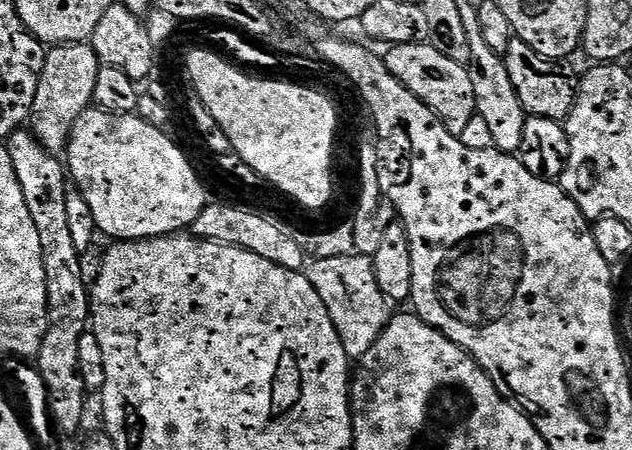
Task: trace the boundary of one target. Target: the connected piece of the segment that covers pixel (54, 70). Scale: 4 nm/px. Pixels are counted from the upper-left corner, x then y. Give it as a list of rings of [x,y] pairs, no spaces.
[[[85,42],[56,46],[47,53],[40,84],[36,88],[36,100],[32,104],[29,125],[49,154],[65,155],[76,120],[80,120],[84,111],[91,109],[99,69],[100,63],[93,45]]]

